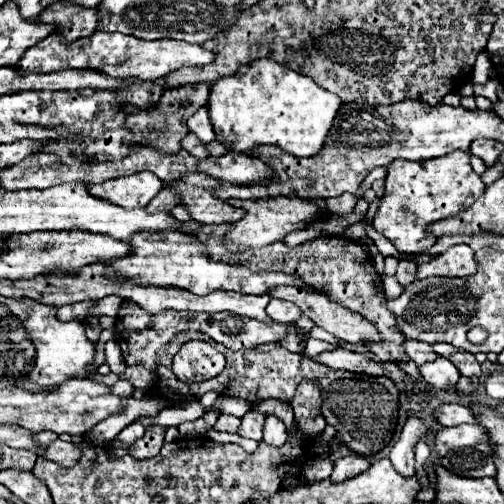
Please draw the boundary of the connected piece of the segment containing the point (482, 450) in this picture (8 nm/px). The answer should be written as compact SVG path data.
M478 424L442 428L436 434L434 450L440 464L458 476L484 478L496 474L488 436Z

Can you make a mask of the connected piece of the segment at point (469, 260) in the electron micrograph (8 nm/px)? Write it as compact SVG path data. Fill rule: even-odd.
M458 244L442 252L440 256L432 258L426 264L418 266L418 280L424 280L428 276L448 276L448 278L462 278L472 276L476 272L476 260L474 250L466 244Z

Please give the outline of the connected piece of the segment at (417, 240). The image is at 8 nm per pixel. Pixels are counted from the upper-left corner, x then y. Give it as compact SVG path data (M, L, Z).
M454 150L446 156L410 162L410 160L394 160L388 166L386 190L372 220L376 232L384 234L400 252L418 254L420 250L430 248L436 238L426 232L426 226L456 216L464 208L472 204L484 192L482 178L470 166L470 154Z

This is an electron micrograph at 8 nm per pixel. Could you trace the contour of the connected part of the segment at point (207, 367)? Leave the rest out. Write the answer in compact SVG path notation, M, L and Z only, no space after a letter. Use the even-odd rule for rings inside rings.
M184 344L173 359L172 372L180 382L204 382L224 370L224 356L208 344Z

